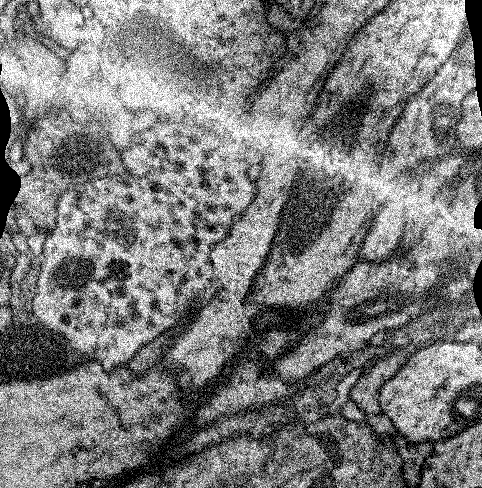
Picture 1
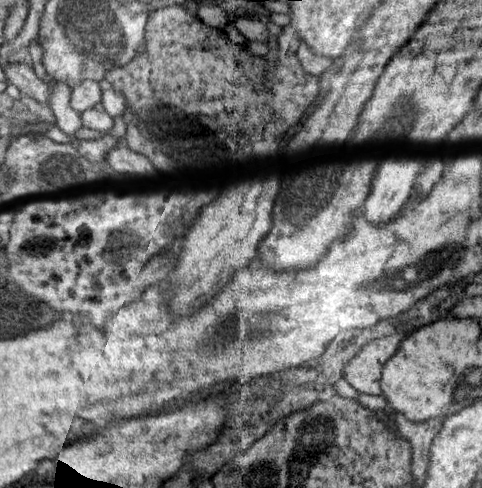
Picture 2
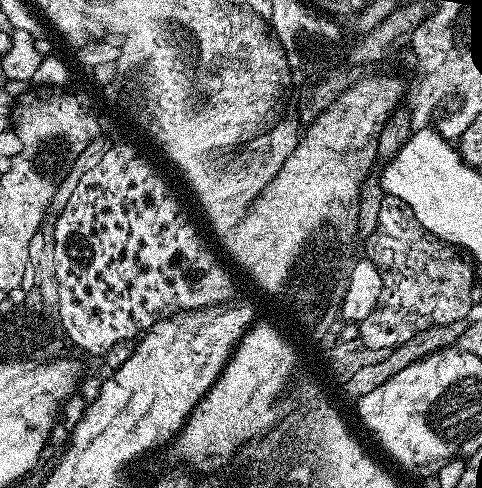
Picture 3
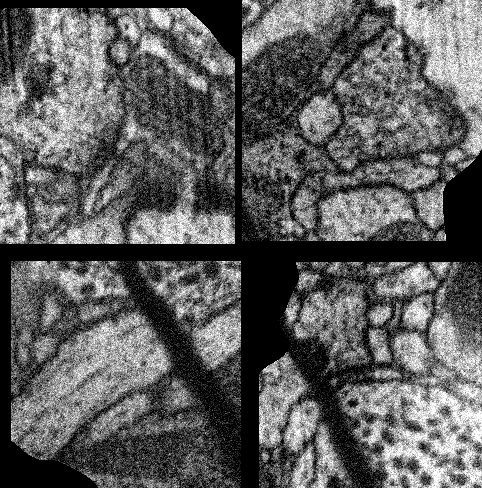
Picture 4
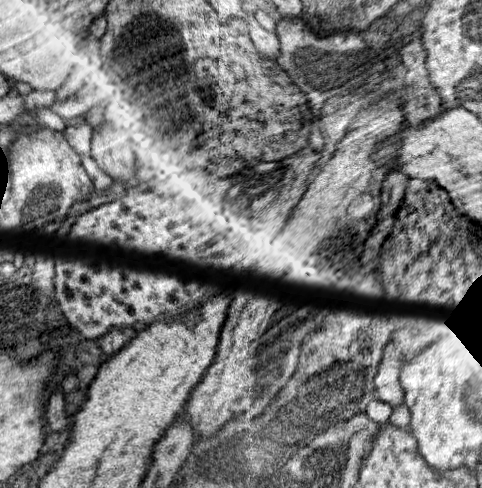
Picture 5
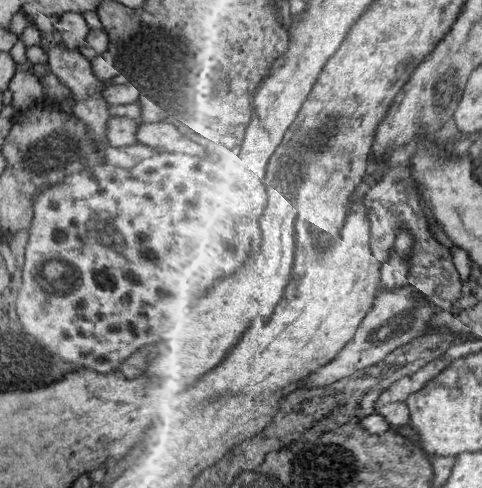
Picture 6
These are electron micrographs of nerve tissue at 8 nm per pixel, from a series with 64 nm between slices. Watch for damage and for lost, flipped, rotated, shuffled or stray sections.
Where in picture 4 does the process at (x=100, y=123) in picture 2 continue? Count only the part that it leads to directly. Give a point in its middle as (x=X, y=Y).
(x=418, y=314)

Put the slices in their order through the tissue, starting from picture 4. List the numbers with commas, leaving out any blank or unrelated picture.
4, 5, 3, 6, 1, 2

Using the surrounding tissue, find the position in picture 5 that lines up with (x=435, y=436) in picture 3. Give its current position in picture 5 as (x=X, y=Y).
(x=469, y=415)

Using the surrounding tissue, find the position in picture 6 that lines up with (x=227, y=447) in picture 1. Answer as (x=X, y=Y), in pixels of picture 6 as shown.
(x=225, y=410)

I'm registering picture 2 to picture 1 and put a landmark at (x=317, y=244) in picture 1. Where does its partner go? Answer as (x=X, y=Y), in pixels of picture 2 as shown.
(x=318, y=212)

